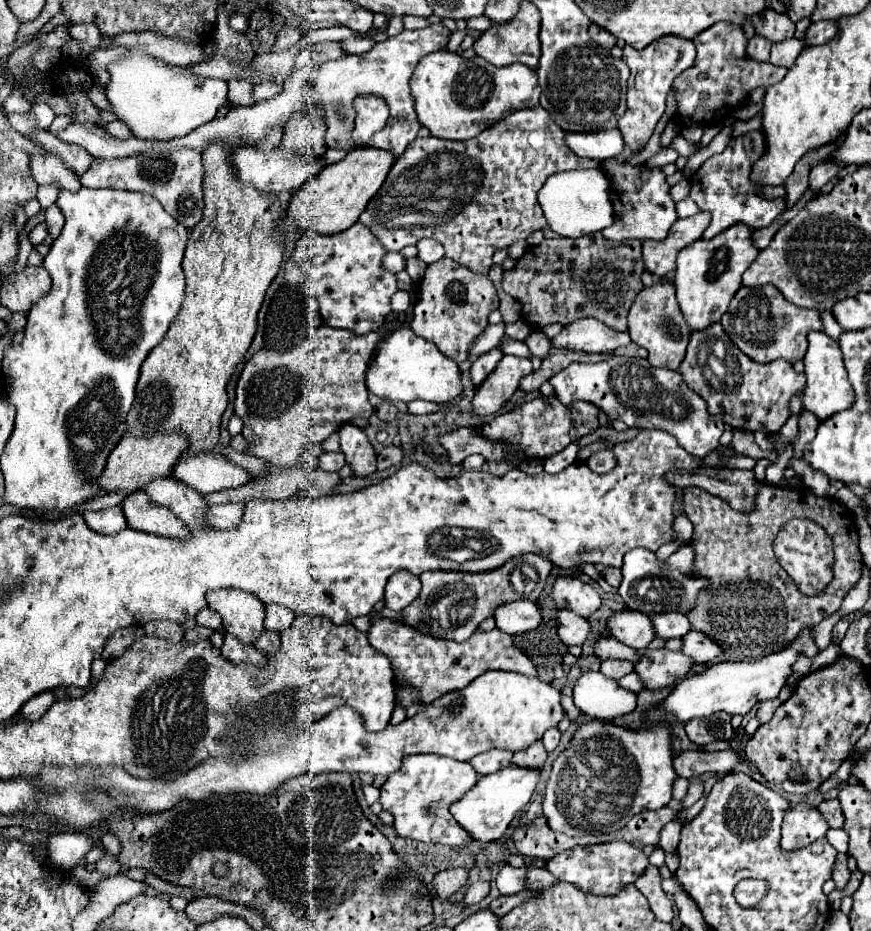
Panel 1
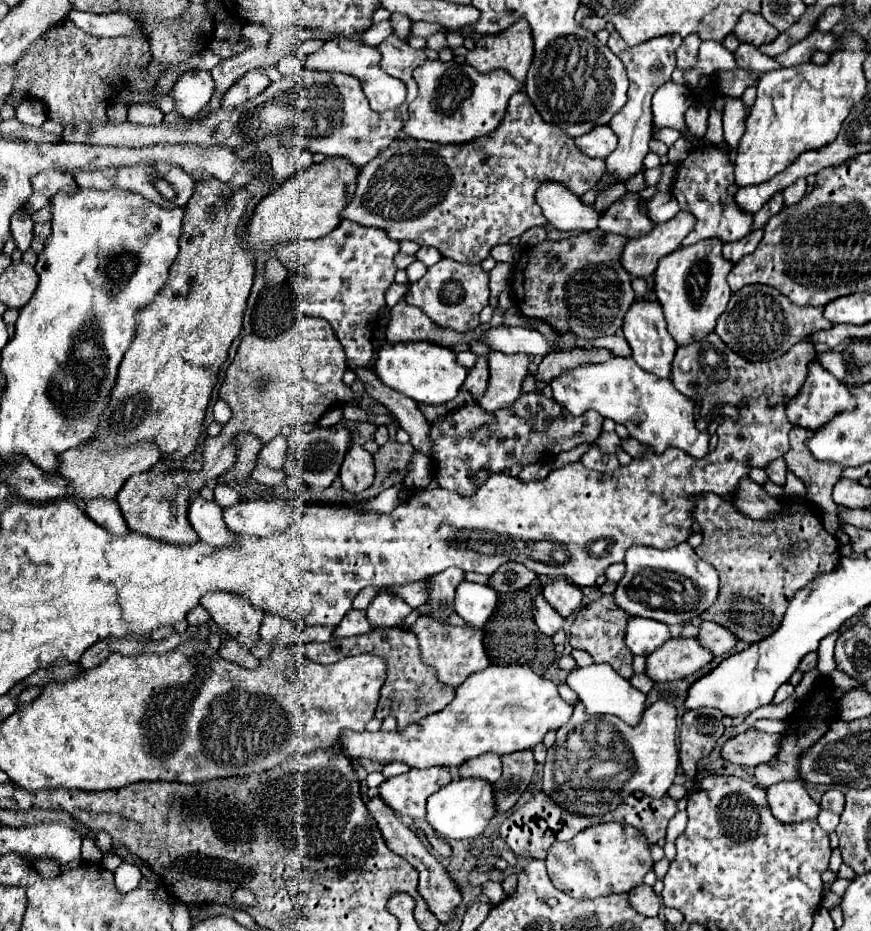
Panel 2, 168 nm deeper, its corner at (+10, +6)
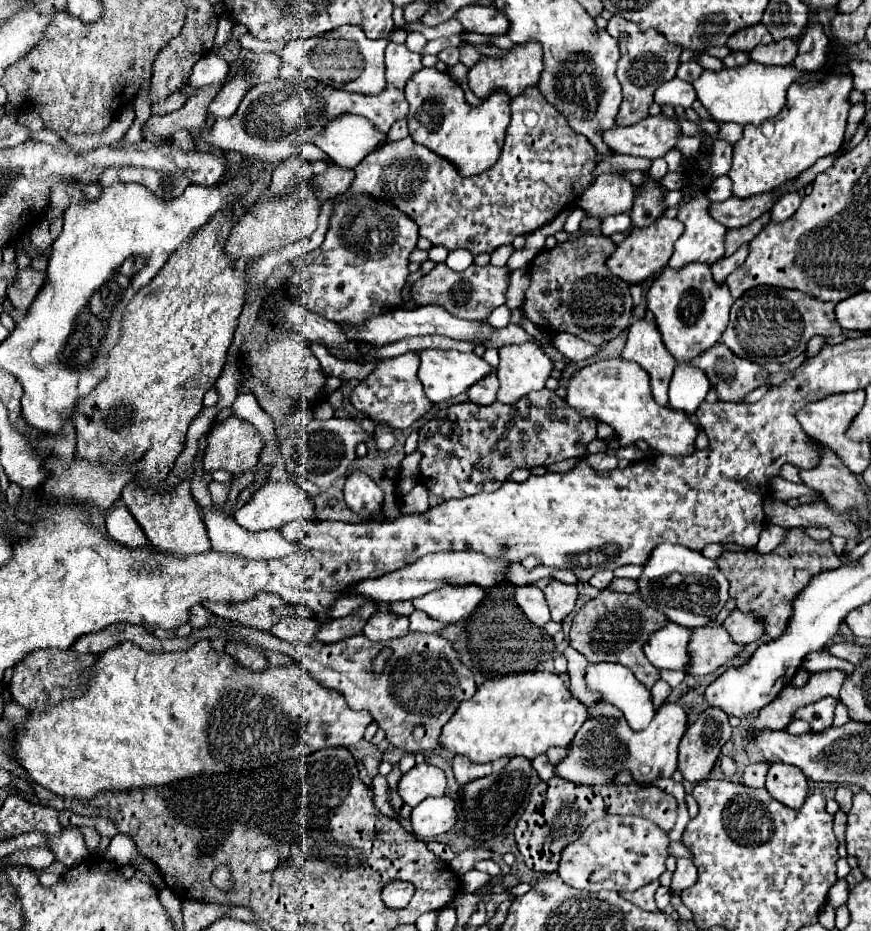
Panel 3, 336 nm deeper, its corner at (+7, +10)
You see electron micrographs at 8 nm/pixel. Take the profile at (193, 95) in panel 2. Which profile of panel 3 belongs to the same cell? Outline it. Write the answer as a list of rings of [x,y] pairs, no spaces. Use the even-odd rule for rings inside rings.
[[[210,52],[206,56],[202,56],[194,68],[192,68],[192,74],[190,74],[190,86],[192,88],[202,88],[202,86],[208,86],[208,84],[214,84],[214,82],[222,82],[226,80],[228,76],[228,64],[224,58],[220,58],[218,54]]]

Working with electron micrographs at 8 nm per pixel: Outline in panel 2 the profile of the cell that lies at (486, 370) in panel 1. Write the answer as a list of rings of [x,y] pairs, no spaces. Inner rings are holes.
[[[479,356],[477,358],[477,366],[473,370],[469,370],[469,376],[467,376],[467,380],[465,380],[463,386],[473,394],[473,398],[477,398],[477,396],[483,396],[485,394],[487,382],[489,382],[487,358],[485,356]]]

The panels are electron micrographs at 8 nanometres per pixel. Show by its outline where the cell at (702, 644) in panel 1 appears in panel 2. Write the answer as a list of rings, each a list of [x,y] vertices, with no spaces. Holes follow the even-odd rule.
[[[713,622],[701,624],[701,632],[697,640],[717,656],[725,656],[737,646],[737,636],[733,636],[729,628],[721,628],[721,624],[713,624]]]

